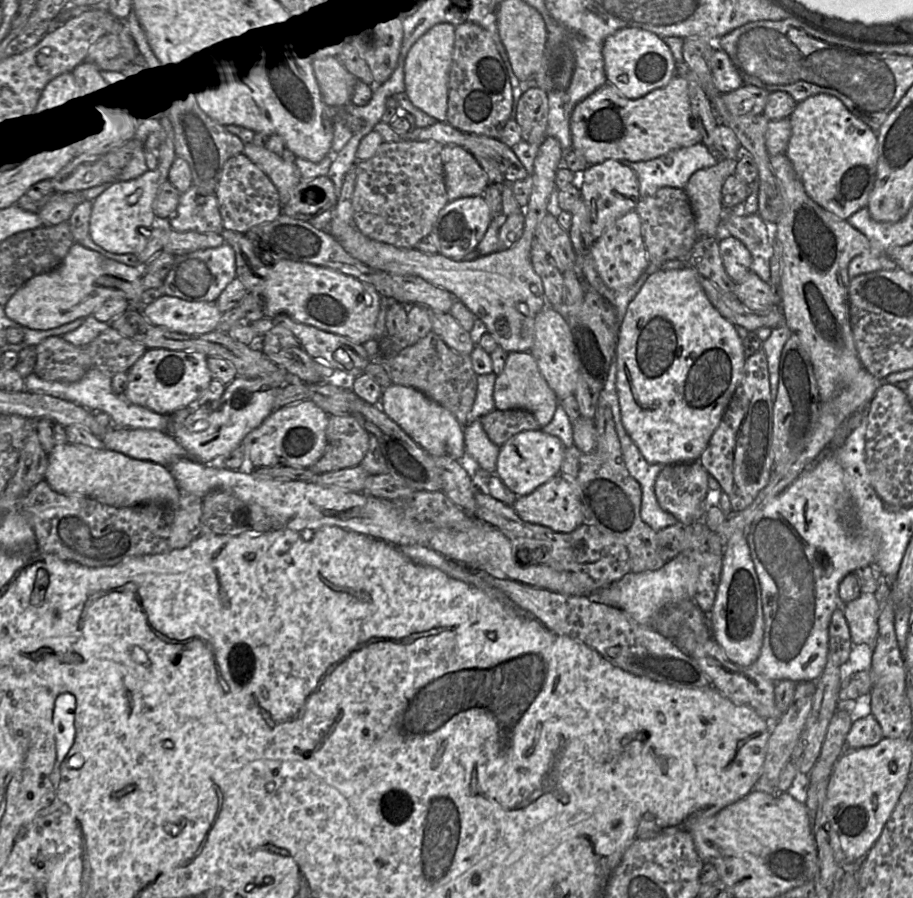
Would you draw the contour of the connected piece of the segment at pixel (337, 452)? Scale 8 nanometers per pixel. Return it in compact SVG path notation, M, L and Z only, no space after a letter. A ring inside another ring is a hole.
M329 415L326 447L323 455L310 467L322 474L361 463L369 447L369 433L351 415Z

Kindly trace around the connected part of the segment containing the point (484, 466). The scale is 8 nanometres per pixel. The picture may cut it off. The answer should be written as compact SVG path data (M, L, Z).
M480 419L466 424L463 433L466 456L485 472L495 474L500 447L489 439Z

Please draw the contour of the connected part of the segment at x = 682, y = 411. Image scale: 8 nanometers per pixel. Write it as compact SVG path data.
M695 269L658 270L646 279L620 324L616 389L622 424L647 462L699 461L742 378L745 362L743 339L711 304Z

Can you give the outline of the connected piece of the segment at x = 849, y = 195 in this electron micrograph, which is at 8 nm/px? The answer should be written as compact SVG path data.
M829 94L813 95L797 103L789 120L791 137L785 156L791 161L808 196L843 220L867 207L876 180L878 133L854 116L841 100Z

